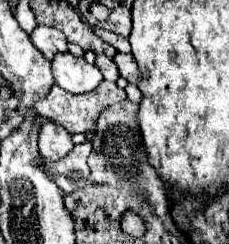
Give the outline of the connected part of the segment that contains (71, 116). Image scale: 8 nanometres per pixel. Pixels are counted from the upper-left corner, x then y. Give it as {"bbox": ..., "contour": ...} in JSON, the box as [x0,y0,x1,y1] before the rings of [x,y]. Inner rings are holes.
{"bbox":[34,80,126,134],"contour":[[[103,80],[94,92],[86,92],[86,94],[78,94],[78,96],[68,94],[58,84],[54,84],[50,94],[44,100],[40,100],[38,104],[34,104],[34,111],[40,116],[48,118],[50,122],[62,124],[70,134],[78,134],[78,132],[88,134],[88,132],[94,132],[94,126],[96,126],[96,120],[98,120],[102,108],[108,108],[110,104],[122,102],[122,100],[126,100],[126,92],[122,88],[118,88],[114,82],[106,82],[106,80]]]}

